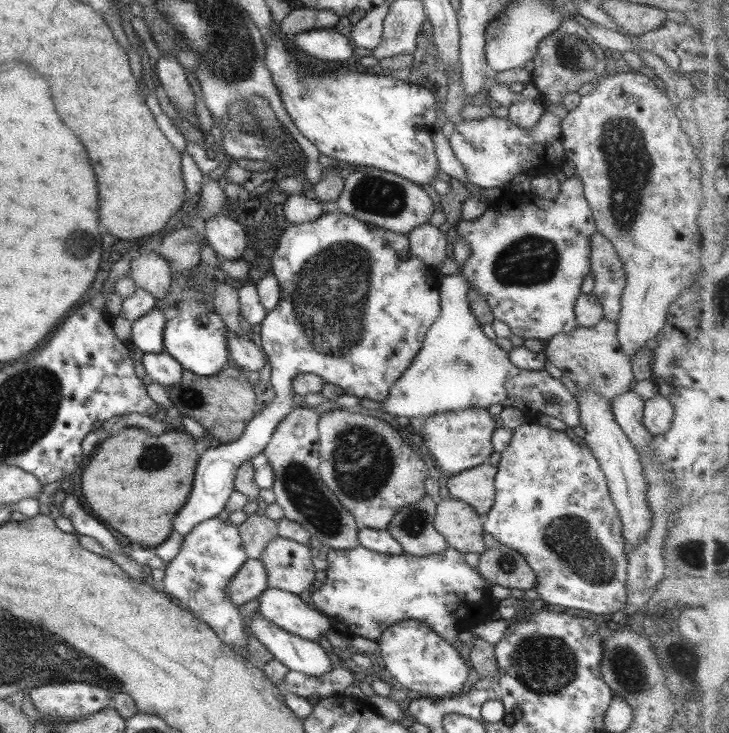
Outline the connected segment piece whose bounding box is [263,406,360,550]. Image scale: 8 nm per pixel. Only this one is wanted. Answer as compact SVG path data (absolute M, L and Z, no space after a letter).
M296 406L284 420L277 424L268 447L263 455L272 466L275 480L272 490L276 504L284 511L284 517L294 521L307 530L309 536L318 538L323 545L334 550L348 550L359 545L358 531L360 527L350 512L342 506L320 479L320 446L317 429L320 412L323 408L307 408Z

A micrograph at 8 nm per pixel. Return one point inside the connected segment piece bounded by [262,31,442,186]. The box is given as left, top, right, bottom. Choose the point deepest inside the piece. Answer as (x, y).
(367, 119)

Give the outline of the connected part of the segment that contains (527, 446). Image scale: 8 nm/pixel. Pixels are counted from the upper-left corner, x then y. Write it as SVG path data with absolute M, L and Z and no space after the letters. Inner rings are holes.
M526 423L520 425L513 432L510 445L508 449L501 453L500 462L498 462L496 468L498 472L494 484L495 502L488 514L484 516L485 521L482 528L485 532L492 535L498 542L505 544L506 547L516 550L526 559L526 562L536 574L536 592L547 604L556 604L556 606L561 606L563 609L580 608L580 610L586 610L590 614L603 614L608 618L617 617L618 610L628 607L626 592L627 568L629 565L626 554L627 542L623 535L623 526L620 524L620 516L618 516L618 512L611 500L606 476L604 476L604 472L601 470L600 464L596 461L592 452L587 446L578 445L574 440L571 440L566 431L550 429L539 424Z

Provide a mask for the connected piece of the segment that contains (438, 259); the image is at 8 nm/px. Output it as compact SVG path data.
M426 221L414 227L408 234L409 252L423 260L431 268L439 268L446 255L447 238L436 226Z

